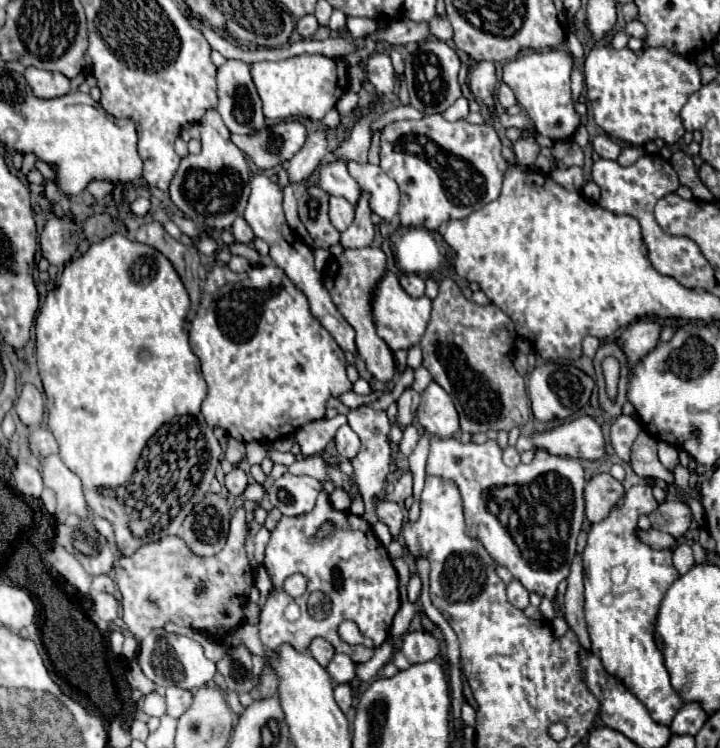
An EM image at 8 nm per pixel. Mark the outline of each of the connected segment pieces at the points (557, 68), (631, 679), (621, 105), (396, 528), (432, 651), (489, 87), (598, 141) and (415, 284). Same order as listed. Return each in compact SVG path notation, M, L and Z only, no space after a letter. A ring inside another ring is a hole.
M564 49L530 51L508 61L502 69L502 81L514 91L520 107L534 119L538 133L550 137L552 141L572 139L580 123L570 97L570 71L572 55Z
M634 485L604 521L590 527L588 543L584 547L584 615L592 643L590 651L604 661L604 669L618 677L624 687L648 707L648 713L656 723L670 725L672 717L682 707L682 699L672 689L662 653L654 643L654 627L658 605L672 581L680 575L672 565L670 549L654 551L634 535L642 509L646 509L648 515L656 507L658 501L652 497L652 487ZM620 565L626 569L626 581L612 583L610 573Z
M604 45L594 47L586 57L584 77L586 77L586 91L592 105L594 121L610 137L634 147L642 147L650 139L662 139L668 145L682 139L684 125L680 119L680 109L688 101L688 97L702 87L700 71L692 59L680 57L678 53L668 53L668 49L652 49L652 47L646 47L642 55L636 55L630 49L616 51L614 47L604 47Z
M378 501L376 513L378 513L378 519L388 525L392 537L396 539L402 531L402 525L404 525L404 515L402 515L400 505L392 503L392 501Z
M414 631L404 635L402 653L410 663L432 661L438 655L438 639L426 631Z
M474 61L468 73L468 85L474 97L482 103L492 107L494 105L494 89L496 89L496 75L492 61Z
M596 135L596 137L592 139L592 147L594 147L594 151L596 151L600 157L604 157L604 159L618 159L618 155L620 155L620 151L622 151L622 145L620 145L618 141L610 139L608 135Z
M402 275L400 277L400 285L404 287L404 291L412 297L422 297L424 295L424 279L420 275Z

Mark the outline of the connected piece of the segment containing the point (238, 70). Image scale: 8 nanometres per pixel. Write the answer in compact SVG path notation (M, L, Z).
M228 59L224 67L218 69L218 113L224 119L226 127L230 133L240 133L240 135L252 135L264 129L264 115L262 115L262 103L256 93L256 87L250 77L250 65Z

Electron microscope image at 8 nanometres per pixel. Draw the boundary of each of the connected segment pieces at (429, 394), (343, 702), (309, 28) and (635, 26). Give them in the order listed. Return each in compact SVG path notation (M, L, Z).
M434 381L422 393L422 401L418 407L418 421L430 435L440 439L454 437L460 431L458 413L450 395Z
M336 685L334 699L340 705L340 709L346 713L350 709L350 703L352 703L352 689L350 689L350 685Z
M304 15L304 17L298 19L298 23L296 23L296 31L298 31L302 37L306 37L306 39L312 37L318 27L320 27L320 25L318 25L318 21L316 21L314 15Z
M630 21L624 31L630 35L630 37L638 37L644 41L644 37L648 37L648 29L644 29L644 25L640 21Z

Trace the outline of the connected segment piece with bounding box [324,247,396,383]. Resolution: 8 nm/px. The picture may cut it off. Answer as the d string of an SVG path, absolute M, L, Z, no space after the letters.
M362 247L362 249L346 249L340 257L334 257L328 267L324 269L324 287L328 289L332 303L342 313L342 317L354 327L356 331L356 349L358 355L364 359L368 371L382 383L388 383L396 375L392 349L376 335L376 327L370 315L370 297L374 285L386 271L386 255L382 249L376 247Z

